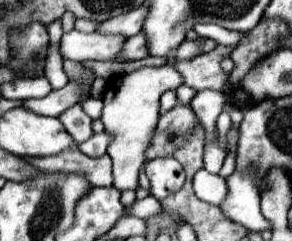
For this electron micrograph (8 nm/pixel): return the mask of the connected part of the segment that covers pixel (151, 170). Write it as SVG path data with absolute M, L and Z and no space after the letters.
M174 157L148 161L146 175L150 179L150 193L156 199L164 199L184 185L184 169Z

